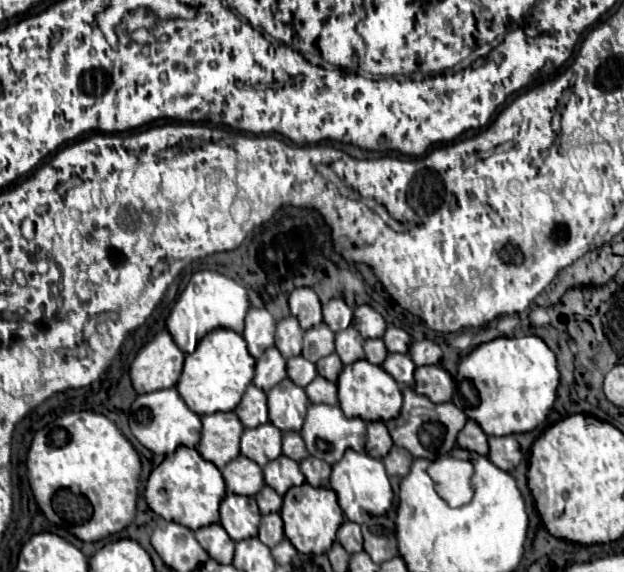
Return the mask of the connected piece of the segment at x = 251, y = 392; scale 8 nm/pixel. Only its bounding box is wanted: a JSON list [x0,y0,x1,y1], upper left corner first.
[234,385,268,427]

